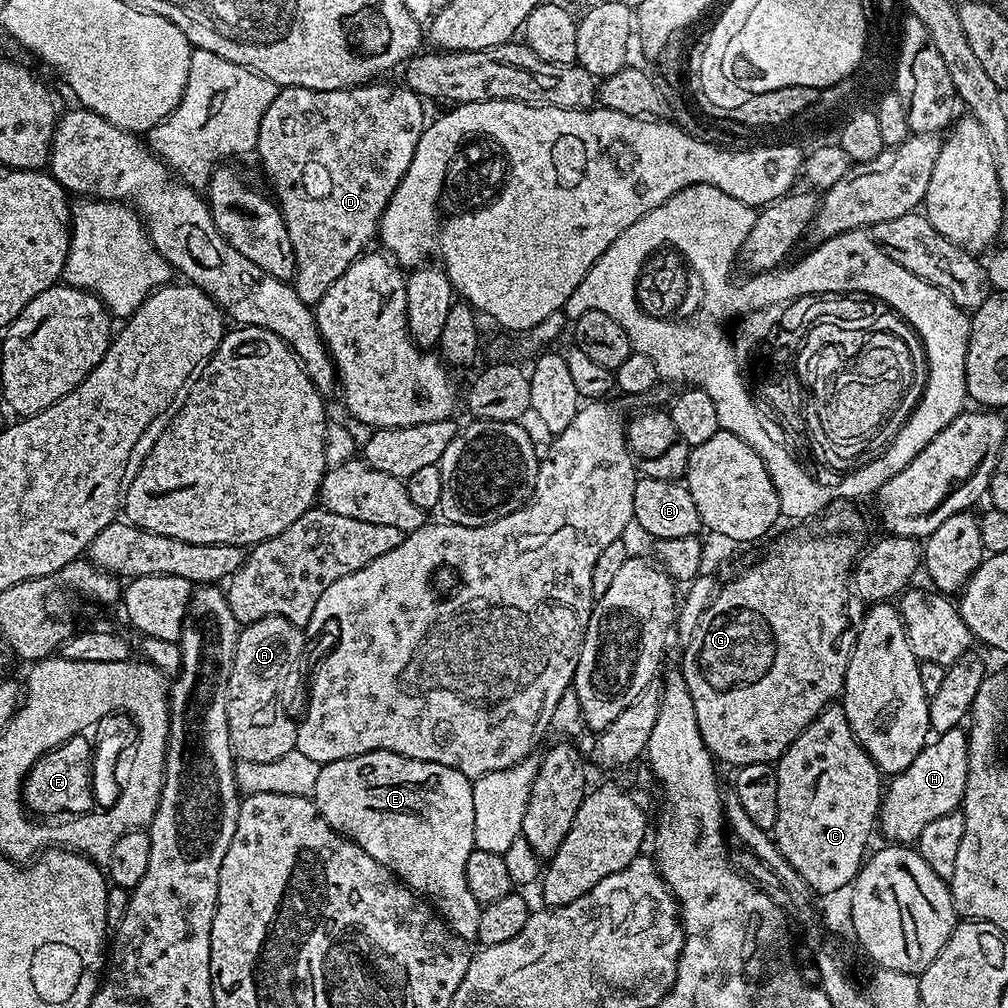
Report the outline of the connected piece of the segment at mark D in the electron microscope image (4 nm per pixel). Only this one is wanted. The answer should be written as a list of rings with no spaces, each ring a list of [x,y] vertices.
[[[369,82],[363,85],[363,88],[357,86],[355,88],[343,88],[342,90],[280,88],[276,93],[274,102],[270,102],[266,114],[262,114],[262,126],[258,126],[258,142],[254,152],[255,155],[260,155],[260,164],[264,167],[264,172],[268,175],[273,190],[276,191],[274,199],[280,205],[280,212],[284,215],[284,221],[286,222],[286,230],[290,234],[290,246],[294,248],[294,258],[296,259],[296,274],[294,277],[296,293],[298,298],[302,298],[302,302],[306,302],[309,306],[315,306],[326,294],[329,286],[369,247],[367,244],[371,240],[375,241],[377,239],[382,214],[386,210],[398,182],[402,182],[402,178],[410,166],[410,158],[414,158],[418,138],[426,127],[426,119],[424,120],[426,104],[417,92],[412,92],[409,88],[403,86],[395,88],[392,84],[380,83],[384,82]]]

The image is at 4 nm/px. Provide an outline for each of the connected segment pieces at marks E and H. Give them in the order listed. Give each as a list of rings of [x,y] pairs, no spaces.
[[[378,750],[377,752],[358,754],[345,760],[323,765],[318,774],[314,799],[316,801],[316,809],[322,814],[322,818],[326,818],[326,822],[333,830],[339,832],[347,840],[353,840],[359,848],[366,850],[366,854],[370,854],[370,858],[374,858],[374,862],[378,862],[383,868],[389,868],[396,876],[396,879],[403,880],[406,887],[411,888],[417,896],[427,900],[436,909],[440,919],[452,929],[455,936],[460,936],[469,942],[476,940],[478,918],[480,917],[482,905],[475,900],[466,884],[466,860],[472,850],[476,848],[476,843],[474,842],[474,794],[472,793],[472,780],[469,773],[462,770],[454,770],[450,766],[442,766],[433,760],[406,758],[397,752]]]
[[[959,726],[929,739],[907,770],[887,781],[880,798],[879,835],[881,832],[885,841],[893,844],[915,845],[922,830],[926,830],[926,825],[934,822],[934,818],[942,818],[942,814],[950,814],[963,805],[967,777],[968,737],[965,729]]]

